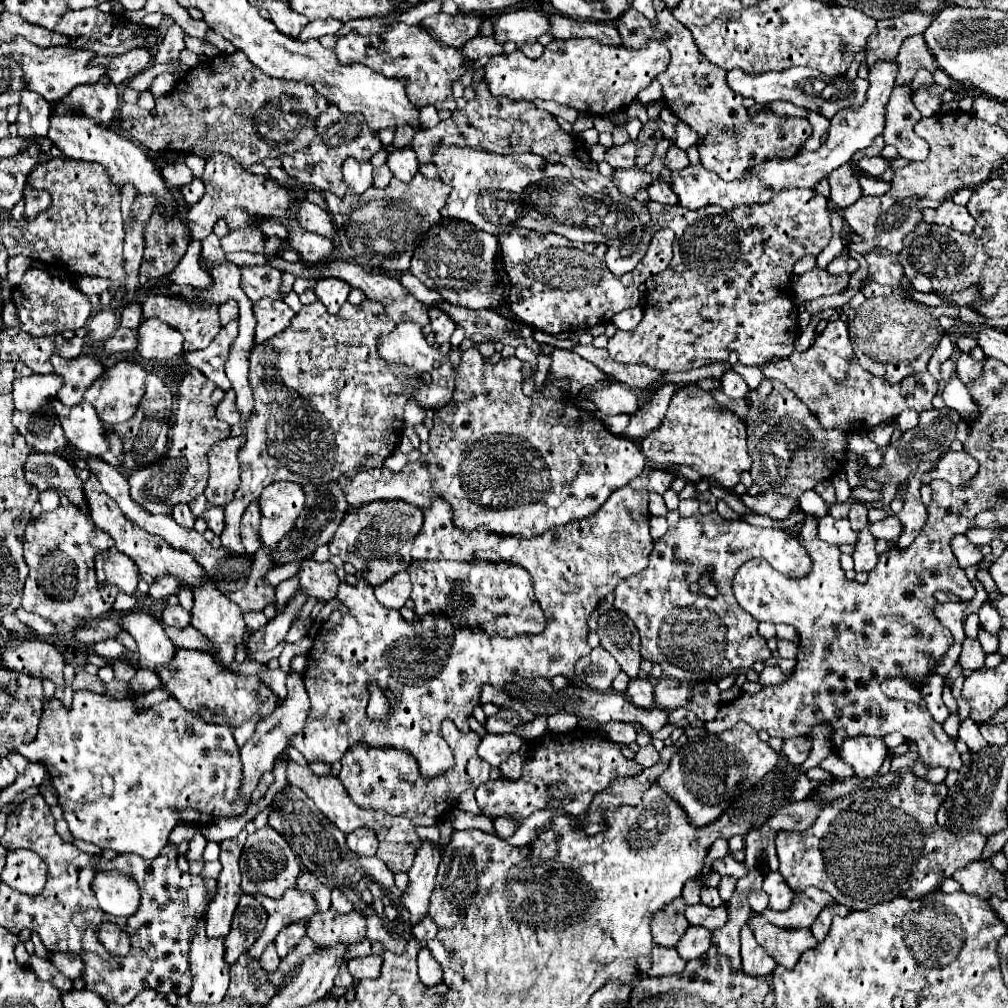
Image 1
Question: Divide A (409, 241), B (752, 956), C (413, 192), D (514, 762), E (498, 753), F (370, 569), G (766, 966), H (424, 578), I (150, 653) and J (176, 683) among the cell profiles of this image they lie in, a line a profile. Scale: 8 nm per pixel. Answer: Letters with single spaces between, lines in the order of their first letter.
A C
B G
D
E
F
H
I
J

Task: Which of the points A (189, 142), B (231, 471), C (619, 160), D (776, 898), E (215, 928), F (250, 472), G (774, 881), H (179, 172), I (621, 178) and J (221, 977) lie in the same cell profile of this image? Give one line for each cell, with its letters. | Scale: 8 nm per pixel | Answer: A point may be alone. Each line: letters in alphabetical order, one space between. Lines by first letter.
A
B
C
D G
E
F
H
I
J

